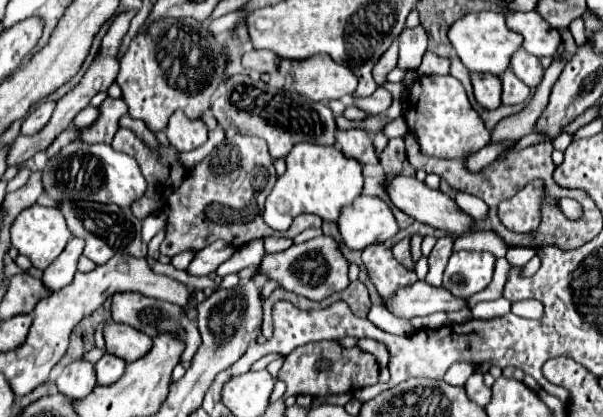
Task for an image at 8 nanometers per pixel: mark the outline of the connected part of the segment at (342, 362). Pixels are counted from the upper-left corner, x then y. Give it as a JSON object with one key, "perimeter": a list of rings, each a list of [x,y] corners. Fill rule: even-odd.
{"perimeter":[[[307,343],[285,357],[279,377],[287,383],[285,395],[341,395],[363,389],[367,385],[375,385],[379,381],[379,365],[371,353],[361,349],[343,349],[337,343]],[[325,359],[331,361],[331,369],[319,371],[319,363]]]}

